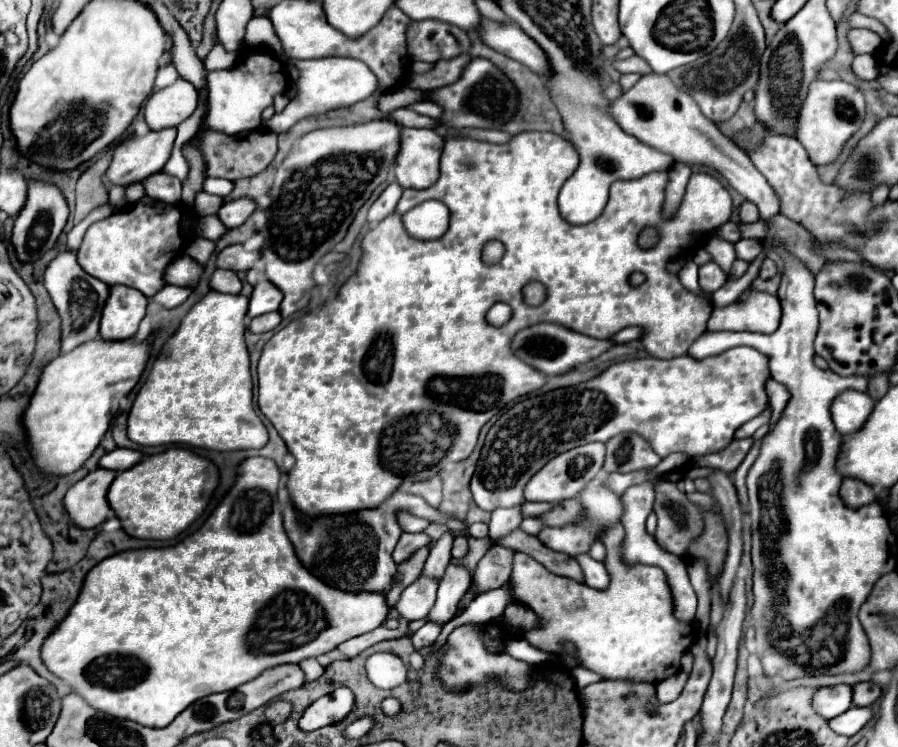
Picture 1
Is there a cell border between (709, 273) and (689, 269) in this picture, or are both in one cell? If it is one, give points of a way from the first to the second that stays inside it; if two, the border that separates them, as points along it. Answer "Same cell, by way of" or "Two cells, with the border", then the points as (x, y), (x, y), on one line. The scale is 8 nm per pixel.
Two cells, with the border (700, 265), (700, 269), (698, 270), (698, 284), (700, 284), (702, 292), (711, 294)

